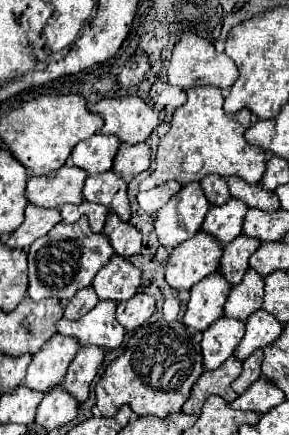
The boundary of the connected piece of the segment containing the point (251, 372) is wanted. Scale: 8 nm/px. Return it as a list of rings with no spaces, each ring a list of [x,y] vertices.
[[[255,350],[245,362],[243,362],[243,374],[233,382],[233,390],[237,394],[243,394],[255,380],[261,378],[261,362],[263,362],[263,352]]]

